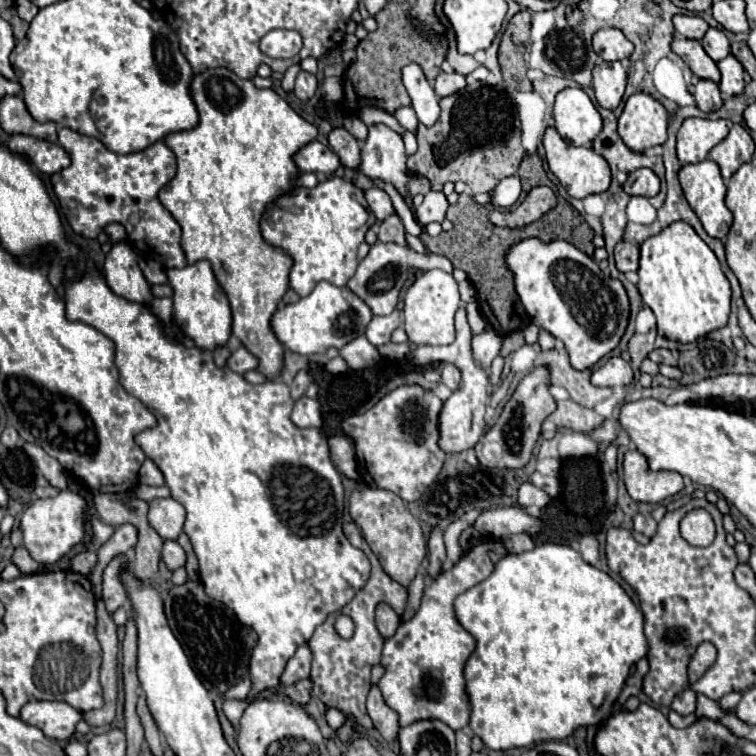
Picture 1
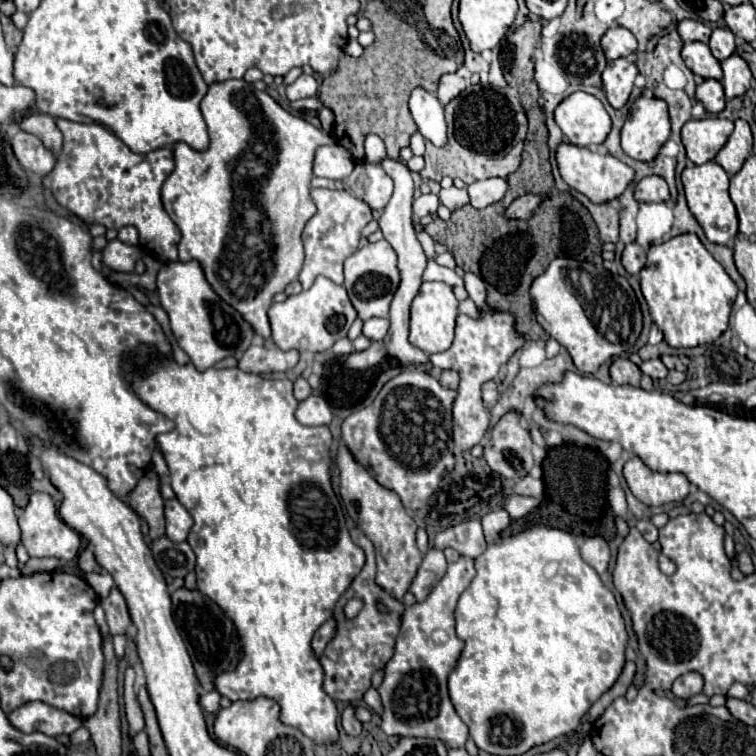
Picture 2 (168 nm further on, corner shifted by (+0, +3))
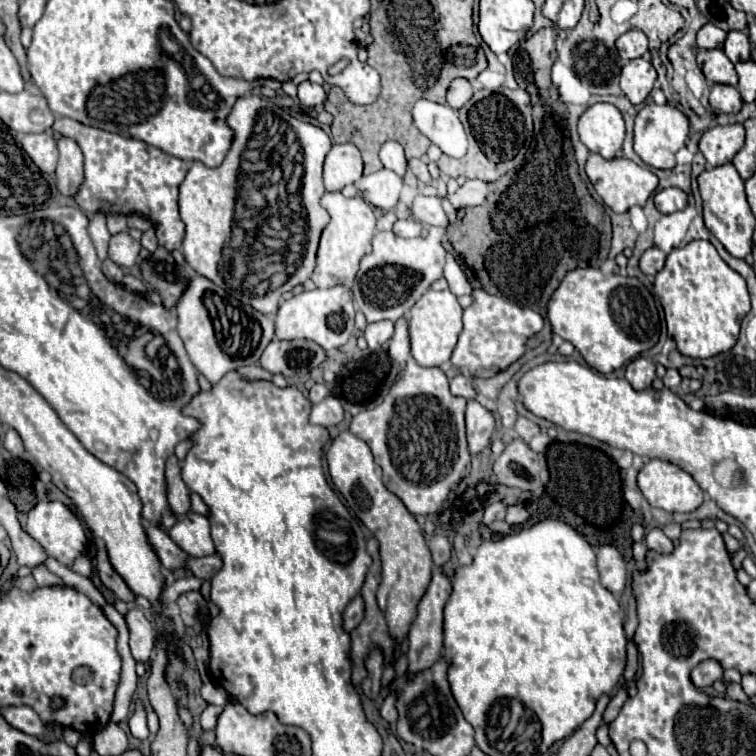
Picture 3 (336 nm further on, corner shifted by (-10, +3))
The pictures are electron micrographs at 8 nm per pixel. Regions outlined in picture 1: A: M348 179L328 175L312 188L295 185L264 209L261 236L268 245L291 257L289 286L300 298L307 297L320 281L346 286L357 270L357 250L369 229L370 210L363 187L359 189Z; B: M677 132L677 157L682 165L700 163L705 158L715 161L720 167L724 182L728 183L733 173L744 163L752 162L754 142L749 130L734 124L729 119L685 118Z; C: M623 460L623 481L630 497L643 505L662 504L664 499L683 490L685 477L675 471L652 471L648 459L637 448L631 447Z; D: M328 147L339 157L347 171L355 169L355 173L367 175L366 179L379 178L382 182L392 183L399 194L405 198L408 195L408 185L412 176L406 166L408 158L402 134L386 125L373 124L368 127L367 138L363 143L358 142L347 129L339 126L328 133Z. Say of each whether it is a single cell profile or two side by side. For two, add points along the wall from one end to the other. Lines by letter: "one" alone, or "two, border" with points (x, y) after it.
A: one
B: two, border (733, 123), (727, 134), (708, 153), (708, 157)
C: one
D: two, border (361, 143), (359, 146), (359, 172)

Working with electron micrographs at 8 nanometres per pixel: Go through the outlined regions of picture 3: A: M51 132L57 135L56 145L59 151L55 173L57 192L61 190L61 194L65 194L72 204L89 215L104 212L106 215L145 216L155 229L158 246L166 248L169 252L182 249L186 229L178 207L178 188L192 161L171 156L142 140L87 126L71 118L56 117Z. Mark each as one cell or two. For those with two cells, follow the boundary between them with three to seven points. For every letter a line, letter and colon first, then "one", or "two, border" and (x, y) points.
A: two, border (57, 136), (63, 134), (72, 137), (80, 148), (83, 157), (83, 179), (70, 198)

